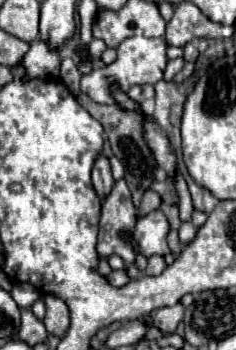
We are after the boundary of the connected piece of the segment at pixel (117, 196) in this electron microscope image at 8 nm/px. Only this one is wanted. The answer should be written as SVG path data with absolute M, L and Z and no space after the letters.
M124 178L116 180L114 186L112 186L112 192L104 198L102 202L102 216L100 216L100 228L98 228L98 256L100 258L110 258L112 254L120 256L126 264L134 262L134 250L132 246L122 238L122 232L128 230L132 232L134 230L134 224L136 224L136 208L132 204L132 198L130 198L130 190L128 190L128 184Z

